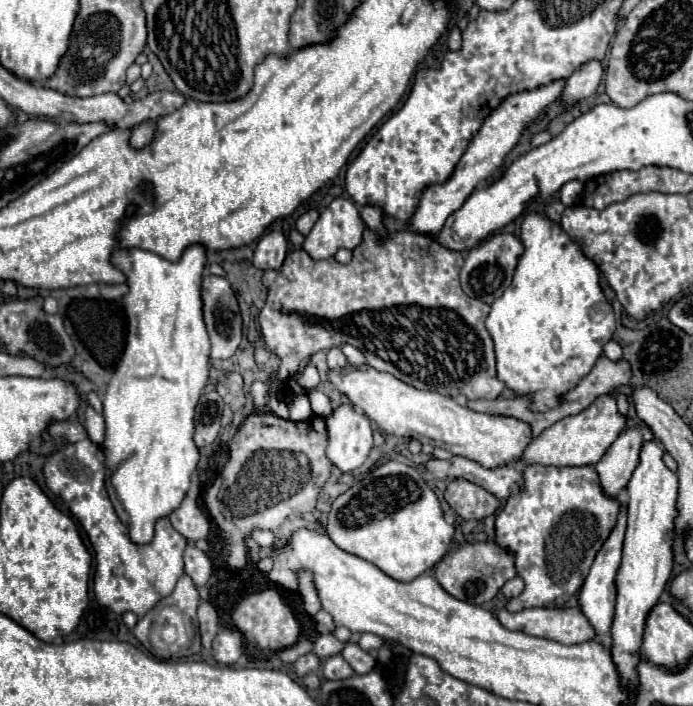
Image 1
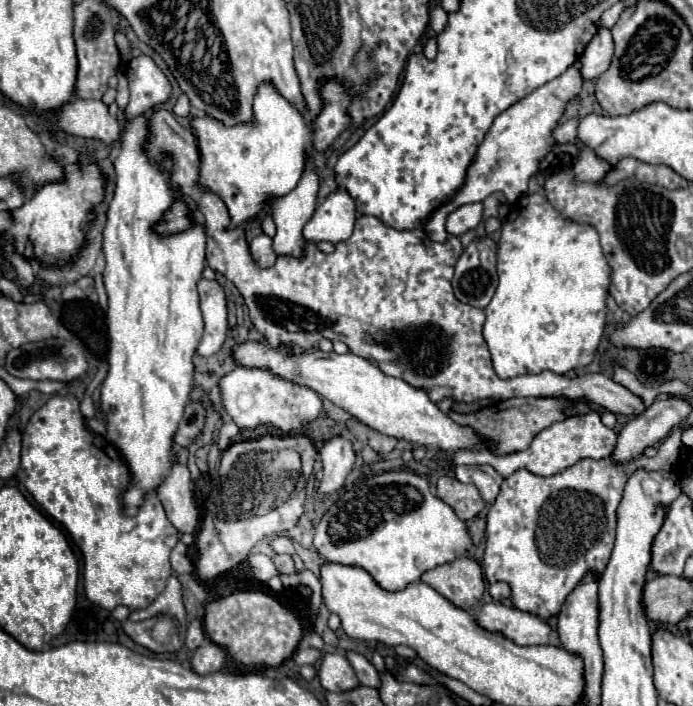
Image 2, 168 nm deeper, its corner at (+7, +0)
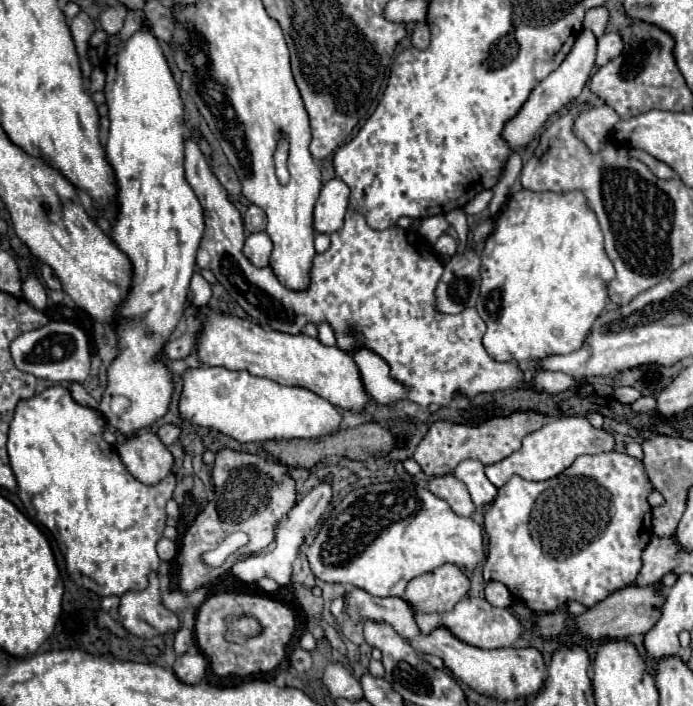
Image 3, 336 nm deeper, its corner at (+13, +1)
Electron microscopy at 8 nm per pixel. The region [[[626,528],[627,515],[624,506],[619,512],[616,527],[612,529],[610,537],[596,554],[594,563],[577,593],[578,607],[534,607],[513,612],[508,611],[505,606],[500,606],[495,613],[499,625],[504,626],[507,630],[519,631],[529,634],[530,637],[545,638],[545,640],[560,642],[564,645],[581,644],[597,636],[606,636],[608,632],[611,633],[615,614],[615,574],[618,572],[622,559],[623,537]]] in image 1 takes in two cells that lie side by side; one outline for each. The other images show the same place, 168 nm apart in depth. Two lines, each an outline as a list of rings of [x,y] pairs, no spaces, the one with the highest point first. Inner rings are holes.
[[[626,507],[621,508],[617,524],[610,537],[604,542],[601,550],[596,554],[594,563],[590,567],[588,575],[577,593],[578,607],[580,612],[587,618],[594,629],[595,637],[606,636],[611,633],[611,625],[615,614],[615,574],[618,572],[619,563],[622,559],[623,537],[627,528]]]
[[[500,606],[495,614],[499,625],[504,626],[507,630],[529,634],[530,637],[545,638],[545,640],[560,642],[564,645],[581,644],[581,642],[595,639],[594,629],[591,629],[591,624],[580,612],[579,607],[534,607],[513,612],[508,611],[505,606]]]

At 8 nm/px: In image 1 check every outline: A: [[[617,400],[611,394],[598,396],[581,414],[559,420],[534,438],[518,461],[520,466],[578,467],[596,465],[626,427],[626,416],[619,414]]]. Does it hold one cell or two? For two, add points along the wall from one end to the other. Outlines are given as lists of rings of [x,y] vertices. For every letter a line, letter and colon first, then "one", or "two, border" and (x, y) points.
A: one

